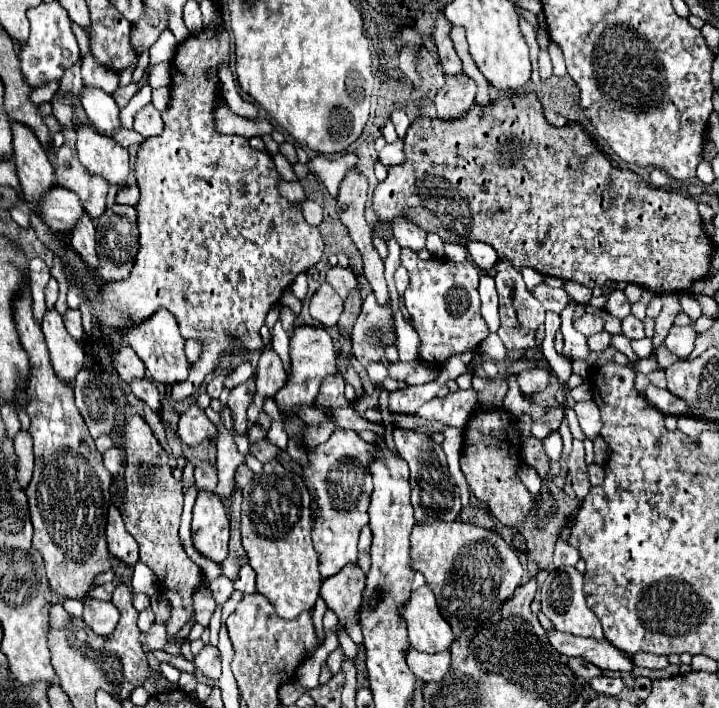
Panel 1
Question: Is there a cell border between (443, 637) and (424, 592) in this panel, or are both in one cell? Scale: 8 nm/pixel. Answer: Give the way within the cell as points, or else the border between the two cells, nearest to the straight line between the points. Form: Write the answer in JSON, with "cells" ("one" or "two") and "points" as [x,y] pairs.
{"cells":"one","points":[[426,617]]}

